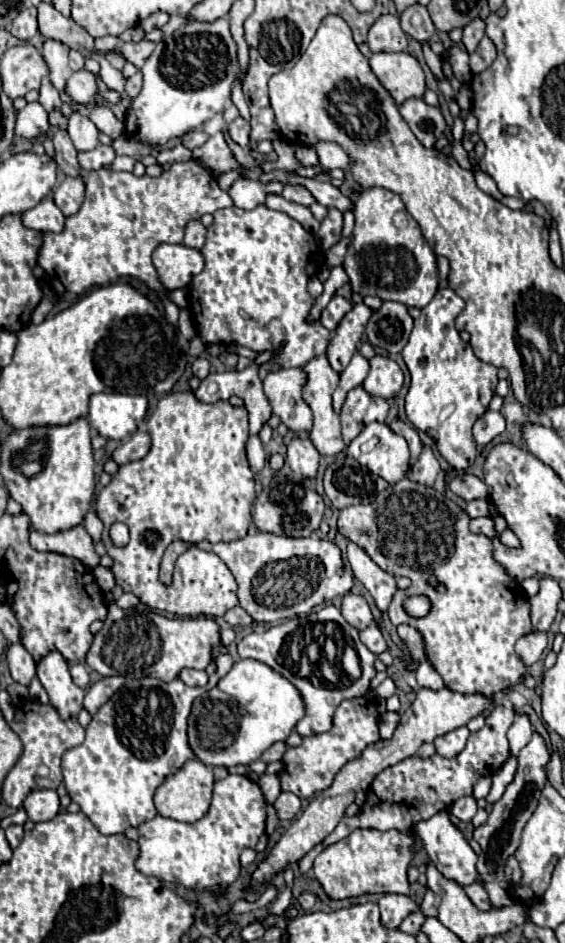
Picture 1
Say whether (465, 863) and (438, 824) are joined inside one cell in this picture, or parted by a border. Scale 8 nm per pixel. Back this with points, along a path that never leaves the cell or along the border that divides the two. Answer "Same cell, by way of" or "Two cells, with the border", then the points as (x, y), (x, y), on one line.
Same cell, by way of (452, 840)

